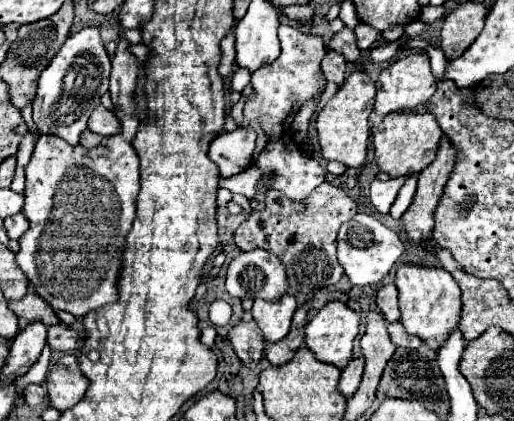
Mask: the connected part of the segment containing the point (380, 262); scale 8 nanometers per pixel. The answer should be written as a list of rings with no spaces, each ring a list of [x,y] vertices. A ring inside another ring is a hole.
[[[355,214],[347,224],[339,228],[337,234],[337,258],[343,266],[345,274],[355,286],[365,284],[379,284],[383,276],[393,268],[393,264],[403,254],[403,242],[399,236],[383,226],[379,220],[375,220],[369,214]]]

